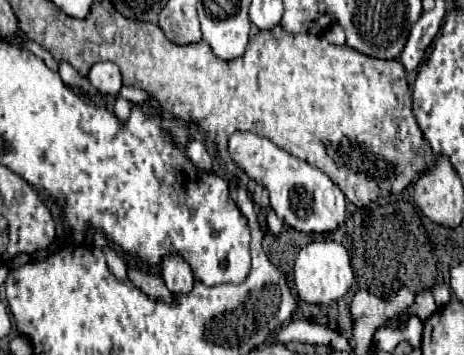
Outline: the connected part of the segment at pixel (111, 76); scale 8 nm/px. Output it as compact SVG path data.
M113 62L93 64L89 70L89 80L101 94L117 96L117 92L121 90L121 72L119 66Z

